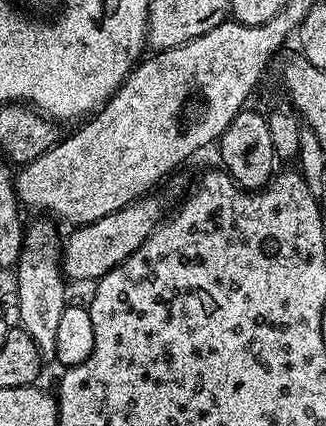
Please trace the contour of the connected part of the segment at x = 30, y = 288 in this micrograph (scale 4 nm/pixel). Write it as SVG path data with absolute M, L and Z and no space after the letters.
M38 220L25 227L25 241L16 267L18 273L18 322L17 325L36 344L42 354L43 363L55 361L56 331L60 325L60 315L68 305L66 298L67 279L62 272L62 251L60 249L59 227L50 220Z

